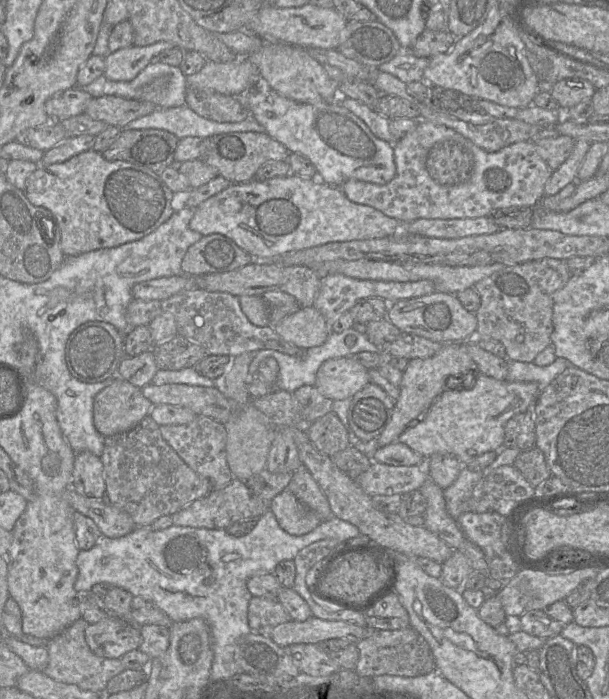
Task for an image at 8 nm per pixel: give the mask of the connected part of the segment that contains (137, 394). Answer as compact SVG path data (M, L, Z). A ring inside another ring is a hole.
M116 376L94 397L93 424L102 436L113 436L136 426L146 415L149 415L152 406L152 402L143 396L141 388Z

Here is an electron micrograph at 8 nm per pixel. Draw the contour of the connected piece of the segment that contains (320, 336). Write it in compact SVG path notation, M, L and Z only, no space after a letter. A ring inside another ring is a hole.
M314 306L299 308L271 325L286 342L302 350L322 345L331 333L331 324Z

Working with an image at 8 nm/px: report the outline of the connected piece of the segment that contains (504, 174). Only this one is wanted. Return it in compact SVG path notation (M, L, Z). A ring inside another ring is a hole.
M418 120L415 130L393 144L395 177L385 185L350 179L340 189L352 202L371 206L402 225L417 219L462 219L488 216L496 209L512 206L536 207L544 197L544 187L552 175L533 141L521 141L497 152L486 152L462 134L442 125Z

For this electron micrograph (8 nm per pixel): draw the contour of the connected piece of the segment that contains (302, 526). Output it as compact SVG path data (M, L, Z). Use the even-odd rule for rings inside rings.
M287 489L271 500L269 509L273 512L279 526L293 536L305 535L322 522L312 510Z

